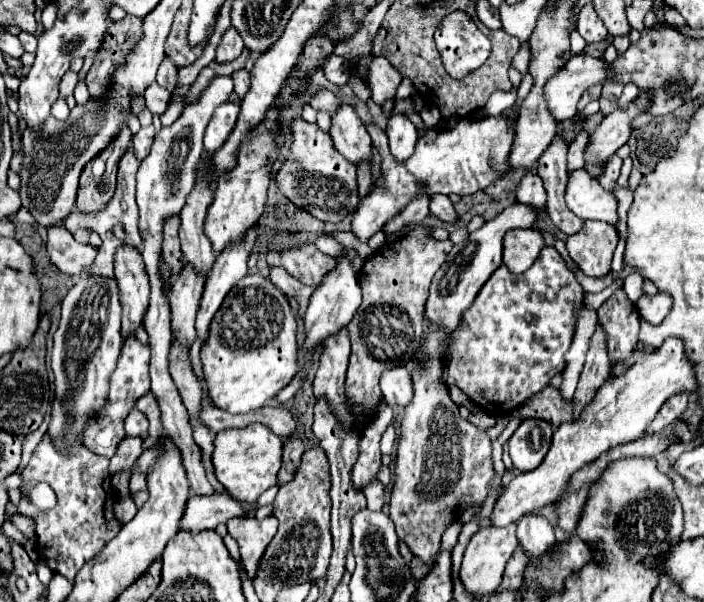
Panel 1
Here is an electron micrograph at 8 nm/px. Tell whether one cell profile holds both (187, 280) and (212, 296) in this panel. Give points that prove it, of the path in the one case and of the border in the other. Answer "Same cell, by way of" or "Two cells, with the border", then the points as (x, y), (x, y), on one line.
Two cells, with the border (198, 337), (197, 331), (195, 330), (196, 315), (202, 298), (206, 277)

